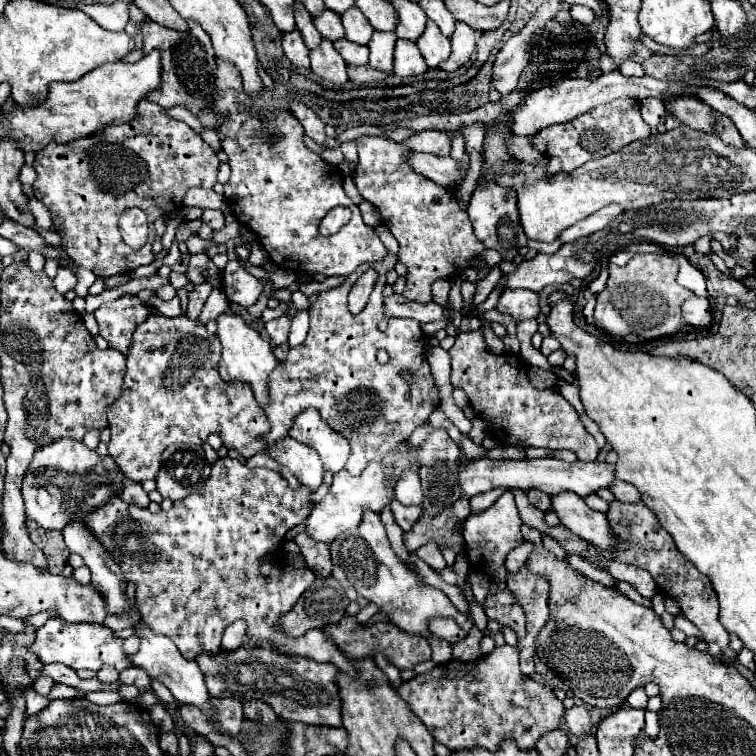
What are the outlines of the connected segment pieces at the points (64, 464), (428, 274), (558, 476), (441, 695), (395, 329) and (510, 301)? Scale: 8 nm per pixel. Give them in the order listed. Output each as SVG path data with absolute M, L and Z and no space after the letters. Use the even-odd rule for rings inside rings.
M59 438L35 452L35 458L29 464L23 480L27 518L35 520L45 530L61 532L67 524L73 524L75 520L83 522L95 508L107 504L107 500L113 496L119 496L125 474L109 454L97 454L97 450L87 448L83 440Z
M361 136L357 150L359 164L353 180L361 196L379 210L383 224L387 224L399 242L399 262L409 268L407 288L403 292L407 300L425 304L433 298L431 284L435 280L449 280L467 268L489 268L483 260L487 248L483 248L483 242L473 234L467 212L459 206L459 200L451 190L415 174L405 160L411 154L411 148L391 138Z
M479 458L471 460L471 464L459 462L459 486L461 492L471 498L491 488L519 488L519 490L543 490L551 496L559 492L575 492L577 496L585 498L601 488L609 488L615 482L615 464L607 462L565 462L559 458L537 458L537 460L489 460Z
M507 644L495 648L485 658L473 662L449 660L445 664L435 666L431 672L417 674L415 678L401 684L399 696L411 706L415 716L421 718L421 722L433 734L435 742L445 744L449 750L471 750L471 748L499 750L501 742L507 738L515 740L521 750L531 750L535 748L541 736L559 728L561 718L565 714L563 702L555 696L555 692L549 686L535 682L533 678L525 676L519 670L519 650L517 646L507 646Z
M391 252L379 262L363 262L343 284L317 296L315 304L309 308L311 328L305 342L291 348L285 362L279 362L269 374L271 404L265 408L265 414L271 430L267 434L267 448L287 438L295 416L309 406L315 406L321 420L347 438L351 456L359 458L363 468L371 460L381 460L397 444L407 442L415 428L429 424L431 412L439 408L439 390L435 388L425 358L425 338L419 322L387 318L383 312L385 276L395 264L397 256ZM367 268L377 270L379 278L363 312L351 314L347 310L347 294ZM379 348L389 352L389 364L379 364L375 360ZM401 366L411 366L411 372L417 374L417 382L405 382L399 376Z
M507 288L499 296L497 310L511 314L517 322L523 322L527 318L537 318L541 314L539 300L541 300L539 292L531 292L523 288L515 288L515 290Z

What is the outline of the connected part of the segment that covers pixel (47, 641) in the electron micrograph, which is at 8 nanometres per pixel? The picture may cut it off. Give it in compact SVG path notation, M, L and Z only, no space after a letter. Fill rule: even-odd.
M49 618L39 630L37 638L31 644L31 650L39 656L43 664L51 662L61 662L71 666L73 670L79 668L89 668L89 670L99 670L103 666L111 666L117 672L133 666L129 656L123 652L123 638L119 638L111 628L103 624L65 624L63 620Z

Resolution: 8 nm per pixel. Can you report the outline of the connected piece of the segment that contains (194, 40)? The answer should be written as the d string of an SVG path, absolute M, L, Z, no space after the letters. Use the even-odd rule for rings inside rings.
M145 20L141 26L141 32L145 36L143 40L143 52L149 54L153 48L161 50L161 88L151 92L147 98L151 102L157 102L163 108L183 106L193 116L197 116L203 108L211 108L215 104L215 52L211 48L211 40L207 32L197 24L189 22L189 32L177 32L163 28L161 24L155 24L151 20Z

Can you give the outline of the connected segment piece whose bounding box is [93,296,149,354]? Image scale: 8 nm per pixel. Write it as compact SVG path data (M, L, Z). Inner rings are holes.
M123 296L97 308L93 316L97 318L99 334L109 342L109 346L127 354L131 334L137 324L141 324L149 316L149 310L137 296Z

